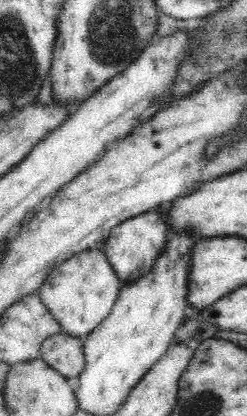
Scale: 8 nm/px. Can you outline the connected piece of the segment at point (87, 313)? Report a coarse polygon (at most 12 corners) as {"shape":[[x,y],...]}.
{"shape":[[102,249],[64,260],[37,293],[84,340],[122,285]]}

